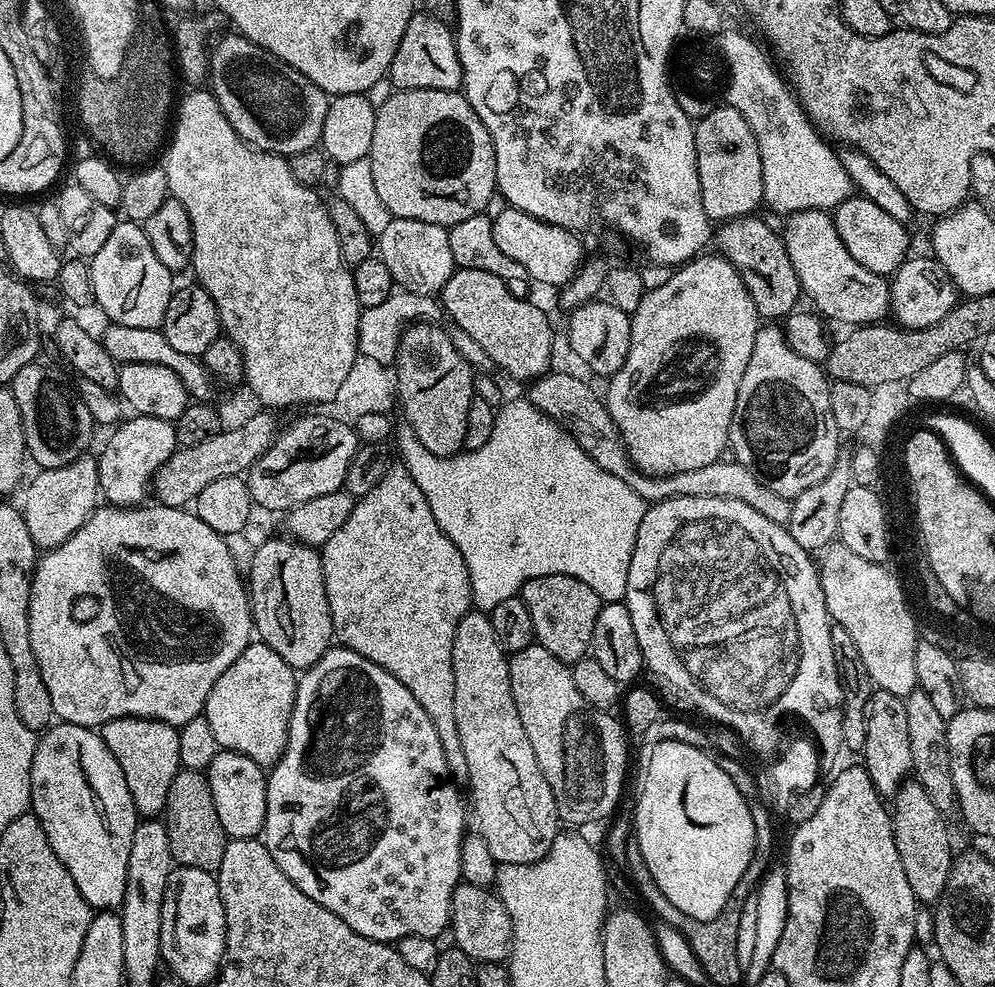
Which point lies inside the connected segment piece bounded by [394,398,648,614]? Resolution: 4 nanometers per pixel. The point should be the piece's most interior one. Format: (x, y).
(529, 502)

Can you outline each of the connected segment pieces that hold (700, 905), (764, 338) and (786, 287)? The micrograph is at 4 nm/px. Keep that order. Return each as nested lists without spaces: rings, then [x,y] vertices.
[[[667,738],[653,743],[651,748],[652,753],[648,756],[648,773],[644,776],[640,797],[636,800],[634,839],[642,850],[642,858],[650,870],[650,874],[654,874],[654,882],[658,882],[658,890],[662,890],[662,894],[666,894],[666,898],[670,898],[670,902],[674,902],[674,906],[678,906],[678,910],[682,910],[682,914],[690,914],[690,918],[698,918],[699,920],[713,920],[718,918],[718,914],[722,914],[726,902],[730,902],[730,894],[734,894],[734,886],[738,886],[742,874],[746,874],[746,866],[750,866],[752,855],[756,849],[754,818],[750,818],[750,810],[746,806],[738,786],[734,786],[730,774],[726,774],[726,770],[722,770],[719,759],[715,755],[713,757],[707,756],[709,753],[703,748],[695,748],[684,743],[683,740],[669,740]]]
[[[783,327],[759,328],[728,431],[735,461],[775,494],[793,498],[830,474],[842,456],[840,440],[842,433],[830,410],[830,380],[825,369],[815,360],[802,358],[785,338]]]
[[[753,214],[723,221],[715,229],[714,244],[720,247],[717,248],[719,255],[727,258],[734,270],[738,270],[746,290],[750,290],[750,298],[754,298],[757,314],[765,321],[776,322],[799,305],[796,303],[802,300],[802,293],[798,274],[794,274],[794,266],[790,266],[790,254],[786,254],[783,235],[758,217]]]

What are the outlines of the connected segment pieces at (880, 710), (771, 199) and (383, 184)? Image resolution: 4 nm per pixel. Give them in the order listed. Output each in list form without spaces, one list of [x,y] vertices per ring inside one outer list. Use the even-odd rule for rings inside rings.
[[[873,691],[866,709],[868,725],[862,753],[862,767],[868,771],[881,797],[892,798],[912,772],[910,733],[906,723],[904,697],[889,692]]]
[[[721,31],[718,36],[718,52],[726,65],[726,104],[727,107],[738,110],[742,118],[746,118],[746,126],[750,126],[750,130],[754,130],[756,135],[758,154],[762,158],[763,203],[769,204],[776,212],[784,212],[783,214],[815,208],[836,209],[854,195],[852,179],[850,174],[846,174],[846,166],[842,166],[840,152],[831,148],[833,145],[809,120],[793,89],[786,83],[783,75],[780,77],[776,73],[776,68],[768,61],[767,54],[746,33],[728,31]]]
[[[401,88],[393,91],[390,98],[386,98],[386,102],[382,102],[382,106],[376,109],[376,117],[374,118],[374,136],[371,139],[367,160],[370,162],[371,173],[373,174],[373,182],[378,195],[382,198],[383,205],[386,206],[389,213],[394,218],[414,218],[418,222],[434,222],[435,224],[443,224],[451,226],[458,222],[463,222],[471,216],[479,216],[485,211],[484,208],[492,200],[492,195],[497,195],[496,187],[496,159],[494,158],[494,142],[492,135],[486,130],[486,126],[478,118],[478,114],[474,110],[474,106],[470,106],[470,102],[460,90],[438,90],[437,88]]]

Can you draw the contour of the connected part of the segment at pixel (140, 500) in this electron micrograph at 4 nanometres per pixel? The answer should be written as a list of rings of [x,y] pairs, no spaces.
[[[135,414],[121,419],[111,429],[112,437],[98,452],[100,466],[100,496],[109,505],[117,508],[131,508],[145,503],[144,495],[149,495],[149,485],[158,469],[176,453],[176,425],[173,421]]]

